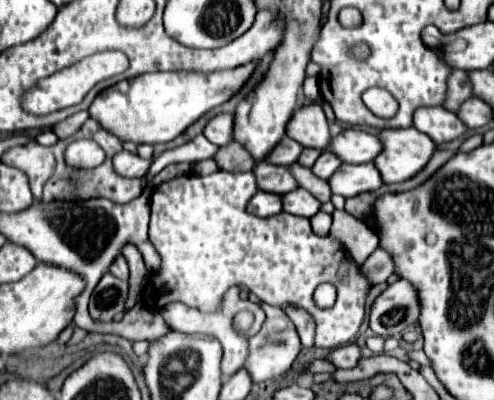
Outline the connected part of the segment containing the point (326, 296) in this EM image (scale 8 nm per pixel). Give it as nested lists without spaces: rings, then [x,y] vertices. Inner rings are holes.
[[[329,283],[319,285],[319,287],[315,289],[315,295],[313,295],[315,305],[317,305],[317,307],[321,307],[321,309],[329,309],[329,307],[332,307],[336,301],[336,297],[336,289],[335,287],[331,287]]]

